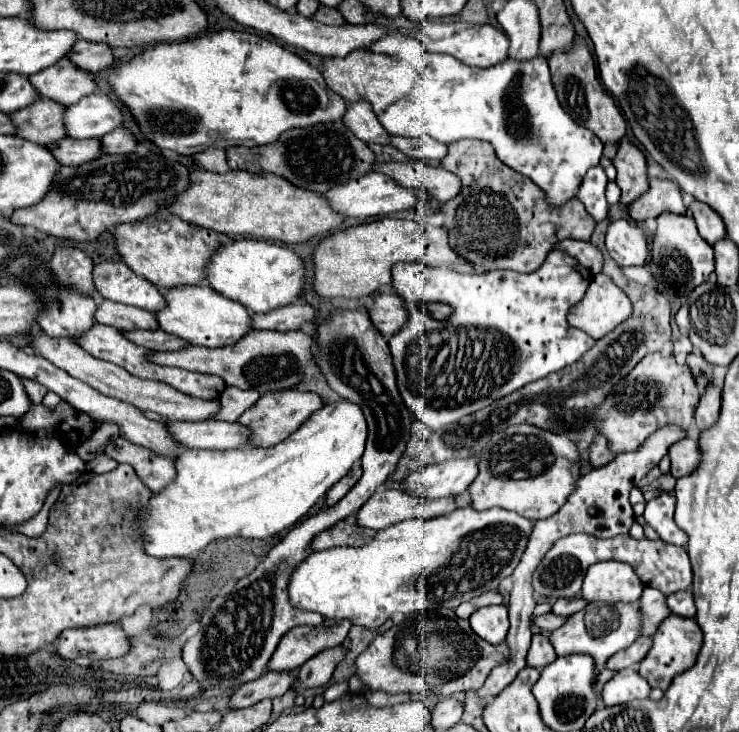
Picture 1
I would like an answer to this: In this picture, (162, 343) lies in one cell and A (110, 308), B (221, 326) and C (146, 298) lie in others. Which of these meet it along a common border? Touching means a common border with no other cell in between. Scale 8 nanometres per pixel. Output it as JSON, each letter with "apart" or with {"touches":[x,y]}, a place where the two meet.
{"A":{"touches":[141,329]},"B":{"touches":[175,335]},"C":"apart"}

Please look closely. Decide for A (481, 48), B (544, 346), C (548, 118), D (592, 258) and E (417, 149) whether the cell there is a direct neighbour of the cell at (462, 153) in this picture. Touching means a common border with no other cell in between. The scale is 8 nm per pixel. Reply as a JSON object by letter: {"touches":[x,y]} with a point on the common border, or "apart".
{"A":"apart","B":{"touches":[513,269]},"C":{"touches":[515,169]},"D":{"touches":[570,238]},"E":{"touches":[447,152]}}

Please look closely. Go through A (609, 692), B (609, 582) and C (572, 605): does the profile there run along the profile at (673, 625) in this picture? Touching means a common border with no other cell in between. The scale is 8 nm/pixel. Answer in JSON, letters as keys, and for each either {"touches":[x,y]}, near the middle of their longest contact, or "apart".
{"A":{"touches":[644,677]},"B":"apart","C":"apart"}

